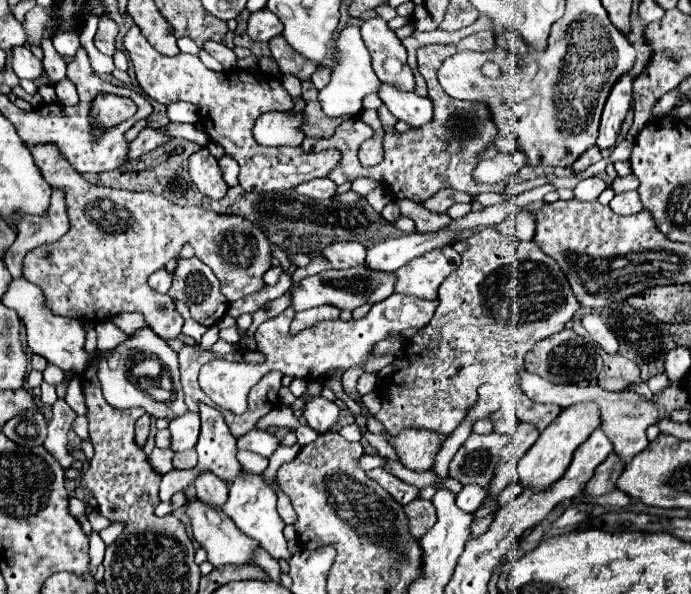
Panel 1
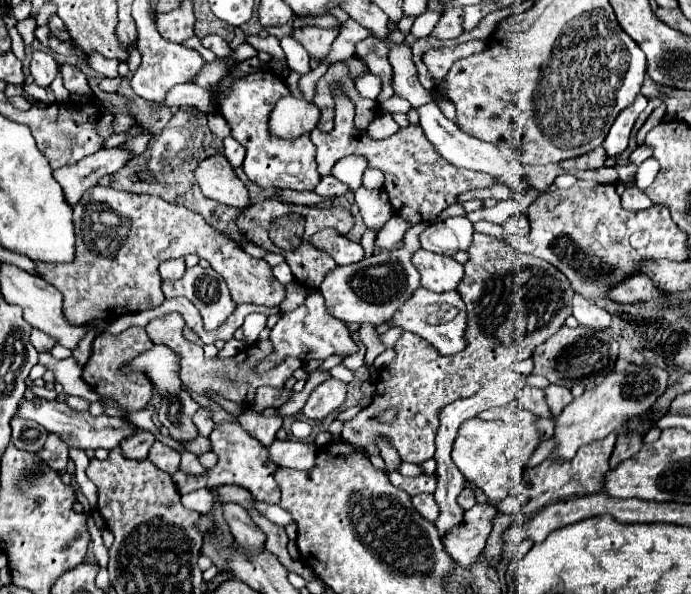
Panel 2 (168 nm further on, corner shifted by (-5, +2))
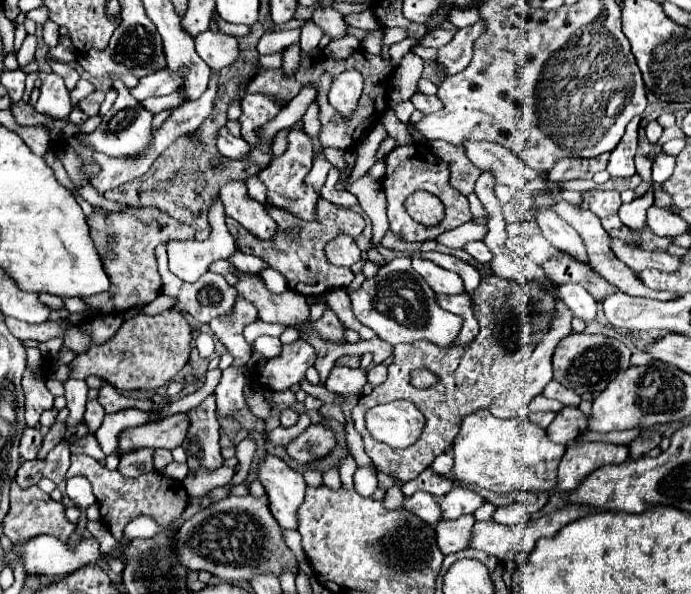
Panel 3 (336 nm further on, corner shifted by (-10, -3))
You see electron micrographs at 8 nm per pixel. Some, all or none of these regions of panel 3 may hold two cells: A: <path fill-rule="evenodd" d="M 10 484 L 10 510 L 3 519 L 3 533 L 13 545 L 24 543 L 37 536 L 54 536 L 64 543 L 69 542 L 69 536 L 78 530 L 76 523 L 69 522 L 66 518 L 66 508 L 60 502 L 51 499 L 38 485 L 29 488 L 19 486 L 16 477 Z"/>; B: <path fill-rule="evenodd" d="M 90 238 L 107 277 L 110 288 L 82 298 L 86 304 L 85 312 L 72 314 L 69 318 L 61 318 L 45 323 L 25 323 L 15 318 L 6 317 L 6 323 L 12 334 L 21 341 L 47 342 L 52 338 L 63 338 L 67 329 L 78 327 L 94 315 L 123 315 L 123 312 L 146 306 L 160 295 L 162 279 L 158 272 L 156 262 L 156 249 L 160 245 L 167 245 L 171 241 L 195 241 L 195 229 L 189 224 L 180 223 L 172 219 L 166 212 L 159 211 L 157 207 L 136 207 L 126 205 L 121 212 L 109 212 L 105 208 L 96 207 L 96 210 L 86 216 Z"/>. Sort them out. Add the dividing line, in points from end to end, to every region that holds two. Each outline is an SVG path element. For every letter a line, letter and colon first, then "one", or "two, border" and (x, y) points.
A: one
B: one

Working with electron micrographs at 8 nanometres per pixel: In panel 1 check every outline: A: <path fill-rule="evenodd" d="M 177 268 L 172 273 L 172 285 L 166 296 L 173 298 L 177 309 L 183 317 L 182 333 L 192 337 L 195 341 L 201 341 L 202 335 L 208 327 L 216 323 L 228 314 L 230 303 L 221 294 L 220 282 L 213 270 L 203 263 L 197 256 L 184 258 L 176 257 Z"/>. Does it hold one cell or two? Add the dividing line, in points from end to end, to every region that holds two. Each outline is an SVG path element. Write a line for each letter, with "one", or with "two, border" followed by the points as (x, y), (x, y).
A: two, border (175, 300), (178, 300), (187, 309), (193, 319), (207, 327)

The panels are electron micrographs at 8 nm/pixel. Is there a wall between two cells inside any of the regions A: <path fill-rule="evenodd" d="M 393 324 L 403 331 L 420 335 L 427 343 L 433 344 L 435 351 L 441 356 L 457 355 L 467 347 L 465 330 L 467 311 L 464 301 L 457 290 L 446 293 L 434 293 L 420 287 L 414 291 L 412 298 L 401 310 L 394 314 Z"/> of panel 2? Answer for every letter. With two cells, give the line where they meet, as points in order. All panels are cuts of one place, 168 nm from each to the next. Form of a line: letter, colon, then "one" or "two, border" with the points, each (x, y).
A: one

